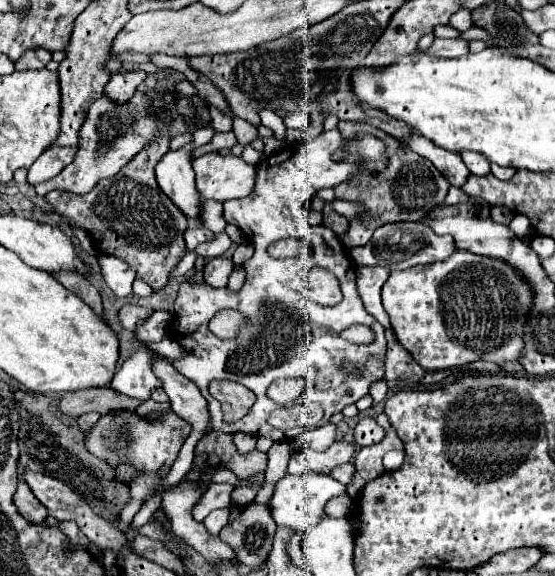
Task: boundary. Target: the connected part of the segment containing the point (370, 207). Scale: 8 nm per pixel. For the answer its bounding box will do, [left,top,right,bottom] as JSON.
[333,121,449,247]

